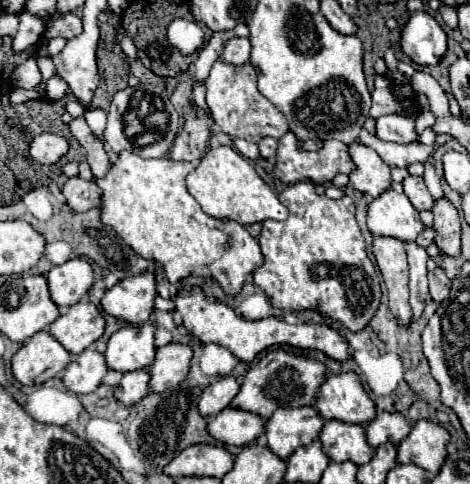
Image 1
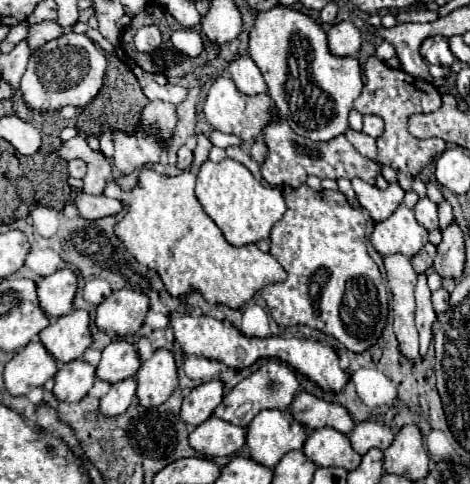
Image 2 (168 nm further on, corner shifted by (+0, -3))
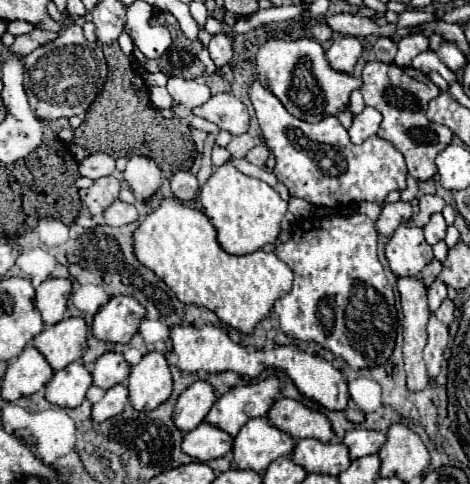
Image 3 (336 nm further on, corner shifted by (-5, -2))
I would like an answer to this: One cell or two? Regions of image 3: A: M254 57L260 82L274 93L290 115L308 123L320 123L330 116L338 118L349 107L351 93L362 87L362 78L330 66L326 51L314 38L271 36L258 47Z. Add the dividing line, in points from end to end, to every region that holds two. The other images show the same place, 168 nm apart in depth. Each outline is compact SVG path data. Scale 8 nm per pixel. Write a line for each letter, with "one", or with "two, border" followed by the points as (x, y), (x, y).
A: one

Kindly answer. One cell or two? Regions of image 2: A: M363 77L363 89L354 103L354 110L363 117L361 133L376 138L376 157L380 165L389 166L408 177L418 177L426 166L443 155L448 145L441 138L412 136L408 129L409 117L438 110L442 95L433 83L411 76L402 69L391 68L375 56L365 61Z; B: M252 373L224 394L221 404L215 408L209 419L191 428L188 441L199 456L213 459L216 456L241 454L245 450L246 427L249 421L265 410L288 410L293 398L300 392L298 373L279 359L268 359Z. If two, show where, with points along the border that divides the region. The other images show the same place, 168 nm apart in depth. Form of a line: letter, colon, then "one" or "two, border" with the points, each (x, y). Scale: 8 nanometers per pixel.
A: two, border (362, 115), (371, 113), (381, 118), (383, 128), (376, 139)
B: two, border (213, 415), (229, 422), (245, 427)

